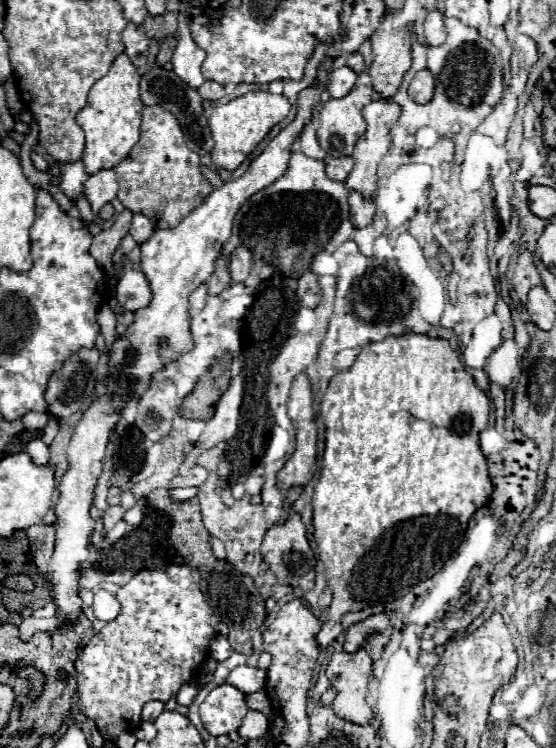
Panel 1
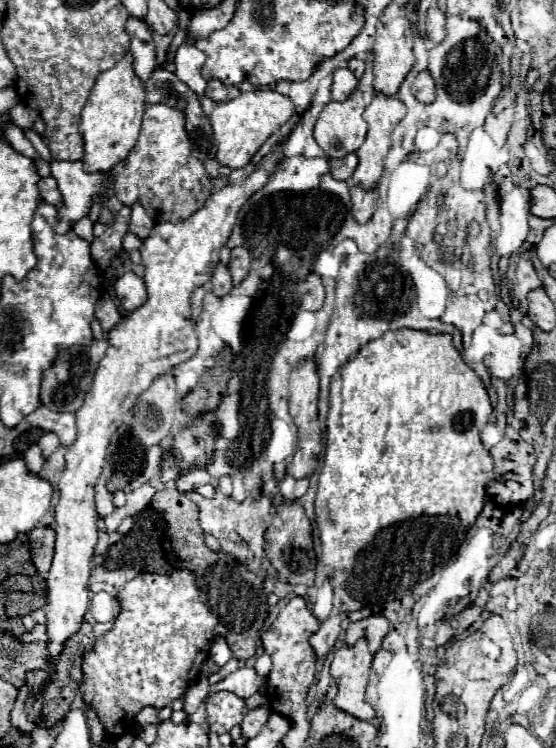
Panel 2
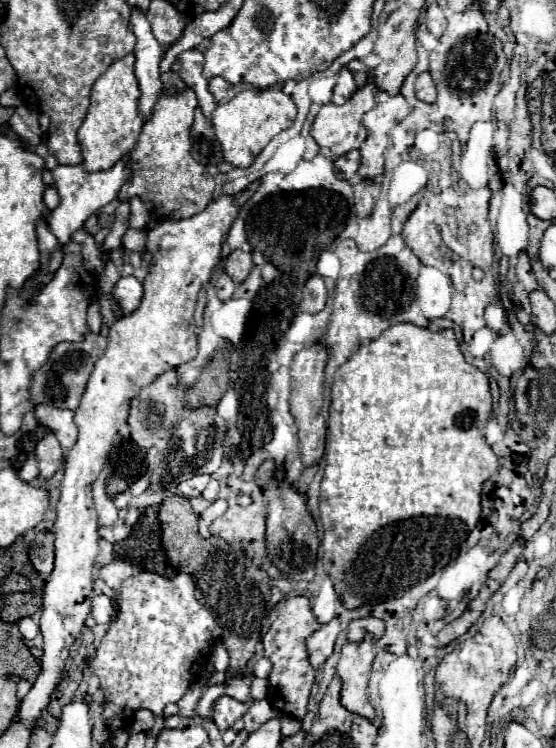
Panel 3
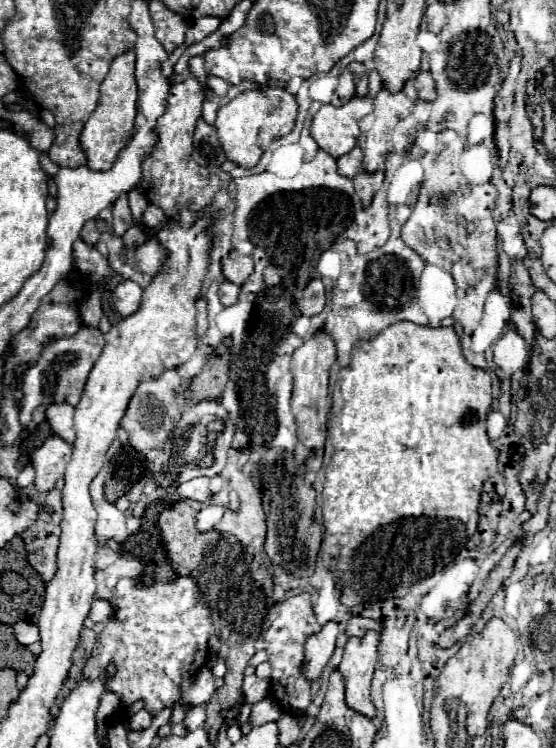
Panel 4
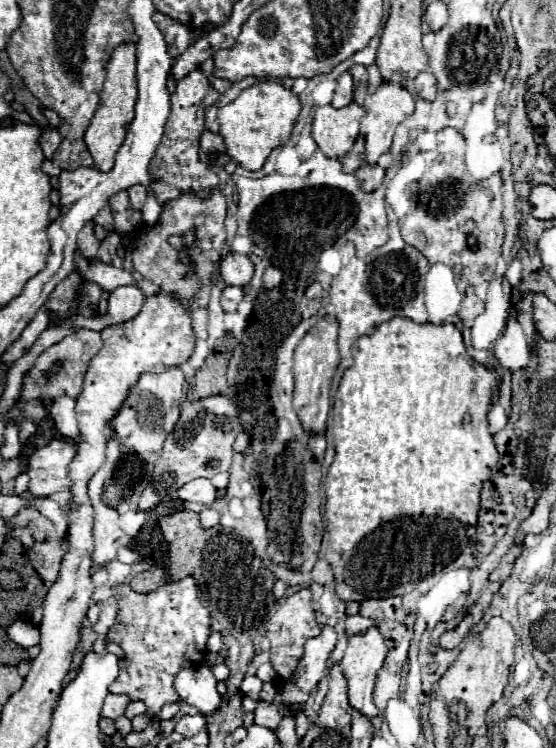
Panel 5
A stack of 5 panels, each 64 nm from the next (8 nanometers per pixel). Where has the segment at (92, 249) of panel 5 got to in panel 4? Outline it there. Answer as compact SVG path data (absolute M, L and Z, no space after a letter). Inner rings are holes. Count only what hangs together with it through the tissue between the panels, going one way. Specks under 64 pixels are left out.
M88 220L84 226L82 226L82 232L80 232L80 238L84 242L90 242L90 244L96 244L98 242L98 236L100 232L96 230L96 220Z

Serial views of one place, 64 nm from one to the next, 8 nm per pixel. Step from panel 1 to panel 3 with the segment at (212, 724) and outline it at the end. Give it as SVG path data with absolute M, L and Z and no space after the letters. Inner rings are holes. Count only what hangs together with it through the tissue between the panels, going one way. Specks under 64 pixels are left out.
M220 696L214 704L212 704L212 720L214 724L224 732L228 728L234 726L234 722L238 718L242 718L248 712L248 704L234 700L232 696Z

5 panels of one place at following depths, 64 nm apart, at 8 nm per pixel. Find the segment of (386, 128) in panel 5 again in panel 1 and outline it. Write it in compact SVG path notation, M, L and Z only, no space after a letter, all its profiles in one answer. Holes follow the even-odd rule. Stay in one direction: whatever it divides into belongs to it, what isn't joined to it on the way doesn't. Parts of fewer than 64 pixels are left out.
M376 100L370 102L368 106L364 106L364 120L368 124L362 140L356 144L356 150L352 152L352 160L354 160L354 170L348 174L344 186L348 190L356 190L360 192L364 198L372 198L374 190L376 190L376 168L380 164L380 160L384 158L384 154L388 152L390 146L390 128L396 124L400 116L400 106L396 106L394 102L386 102L386 100Z

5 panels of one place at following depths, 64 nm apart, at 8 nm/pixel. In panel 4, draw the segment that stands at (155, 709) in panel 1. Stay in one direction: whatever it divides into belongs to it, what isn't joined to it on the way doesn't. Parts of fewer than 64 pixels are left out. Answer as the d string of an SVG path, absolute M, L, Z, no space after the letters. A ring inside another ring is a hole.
M140 710L130 718L130 730L144 730L150 726L150 722L152 722L152 716L148 714L148 710Z

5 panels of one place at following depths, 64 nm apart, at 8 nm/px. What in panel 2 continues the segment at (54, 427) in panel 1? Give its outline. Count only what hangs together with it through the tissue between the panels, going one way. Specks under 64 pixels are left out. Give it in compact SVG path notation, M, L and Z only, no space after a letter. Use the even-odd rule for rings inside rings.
M44 432L44 436L38 440L38 444L42 448L42 454L48 458L56 450L56 446L60 444L60 440L58 440L58 436L54 432Z

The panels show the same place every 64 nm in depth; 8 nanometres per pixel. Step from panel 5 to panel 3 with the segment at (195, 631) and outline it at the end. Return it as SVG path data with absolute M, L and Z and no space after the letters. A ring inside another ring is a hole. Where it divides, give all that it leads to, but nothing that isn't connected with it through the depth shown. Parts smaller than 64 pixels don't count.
M140 572L122 584L116 596L118 614L112 620L106 636L100 640L94 658L88 662L90 672L100 678L100 690L104 692L106 704L102 716L110 730L128 728L130 714L142 708L148 708L154 712L154 716L160 716L164 706L178 702L202 674L214 644L212 630L216 628L216 620L212 612L196 600L194 590L194 578L184 572L176 574L176 578L164 578L154 572Z

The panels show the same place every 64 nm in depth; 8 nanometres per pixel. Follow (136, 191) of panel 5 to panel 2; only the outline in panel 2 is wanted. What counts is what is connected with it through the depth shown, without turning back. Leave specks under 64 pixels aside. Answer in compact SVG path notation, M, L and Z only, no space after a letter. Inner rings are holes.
M282 144L272 146L272 150L254 166L252 174L242 184L228 184L216 190L206 204L196 210L190 218L178 224L156 224L148 218L140 204L132 206L130 232L144 240L150 230L152 234L144 240L142 264L144 282L148 288L148 300L144 306L124 316L114 330L108 334L108 350L102 358L92 390L86 394L82 408L76 412L76 440L66 452L66 468L58 482L60 500L56 504L56 552L52 568L48 572L48 650L50 658L56 660L62 652L64 642L80 630L84 614L88 610L88 578L90 578L90 558L94 556L94 546L98 542L96 512L94 512L94 484L102 472L106 448L110 438L122 424L124 414L136 404L138 396L156 380L158 376L170 372L176 364L192 358L198 350L198 338L194 332L194 322L190 318L190 294L210 282L214 268L220 262L220 248L228 242L234 228L240 206L258 192L270 176L278 170L282 162Z

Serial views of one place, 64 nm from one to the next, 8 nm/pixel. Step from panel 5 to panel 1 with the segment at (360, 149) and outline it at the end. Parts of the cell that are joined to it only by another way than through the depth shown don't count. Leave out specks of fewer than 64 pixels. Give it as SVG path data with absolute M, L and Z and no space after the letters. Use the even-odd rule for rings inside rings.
M342 156L342 158L328 158L326 160L326 176L330 180L338 180L344 182L344 178L350 174L354 162L350 156Z

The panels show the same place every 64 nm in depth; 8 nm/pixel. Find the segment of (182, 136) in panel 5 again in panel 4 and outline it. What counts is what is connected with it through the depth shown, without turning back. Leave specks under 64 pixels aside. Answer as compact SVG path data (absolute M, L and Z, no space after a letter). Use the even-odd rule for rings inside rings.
M188 76L180 84L172 84L166 98L166 112L156 122L158 142L154 150L142 162L142 180L138 182L138 190L146 196L146 200L158 206L168 218L176 216L180 210L200 212L204 210L214 194L218 192L220 180L216 174L210 174L208 168L196 164L192 160L192 136L196 128L196 120L202 114L202 102L212 98L210 90L202 90L200 82L194 76Z

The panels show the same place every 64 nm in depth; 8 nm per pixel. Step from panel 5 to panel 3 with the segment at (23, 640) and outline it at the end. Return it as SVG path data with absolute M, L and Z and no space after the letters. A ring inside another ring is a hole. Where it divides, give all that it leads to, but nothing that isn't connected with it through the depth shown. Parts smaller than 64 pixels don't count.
M22 618L22 620L18 622L18 626L20 626L20 632L22 632L22 636L24 636L26 640L32 640L32 638L36 636L36 632L38 632L38 624L36 624L32 618Z

